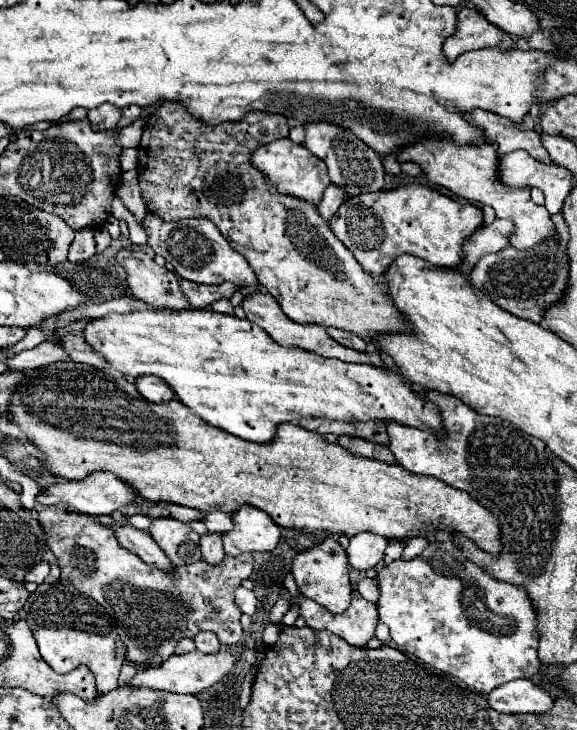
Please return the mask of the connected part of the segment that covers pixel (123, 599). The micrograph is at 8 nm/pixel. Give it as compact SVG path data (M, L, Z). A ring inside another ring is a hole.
M35 503L37 519L47 535L47 545L59 559L61 583L73 585L87 597L93 597L103 609L113 617L115 627L119 629L121 641L127 645L127 659L131 663L147 661L153 667L161 665L175 653L175 645L183 637L195 637L201 631L211 631L223 645L237 645L241 641L243 629L239 623L241 609L235 605L233 593L241 585L243 579L251 577L253 557L251 553L241 553L239 557L225 557L217 567L207 565L205 561L197 561L195 565L175 567L175 573L163 573L153 565L143 563L135 553L123 549L109 525L101 525L91 515L70 511L65 504L57 507L45 507Z

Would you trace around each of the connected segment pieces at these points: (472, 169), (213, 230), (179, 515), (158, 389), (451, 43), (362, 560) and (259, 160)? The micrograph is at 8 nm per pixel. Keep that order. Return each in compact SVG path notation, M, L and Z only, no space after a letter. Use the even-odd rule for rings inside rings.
M439 137L425 139L423 143L417 143L413 147L401 149L397 153L397 159L403 161L413 161L417 163L429 183L441 185L455 193L457 197L469 201L469 203L479 203L479 205L489 205L495 209L495 215L501 219L509 219L515 223L515 233L511 235L511 245L517 249L529 249L539 241L545 241L545 237L555 229L549 213L545 207L535 205L529 197L529 189L507 189L503 187L501 181L497 181L497 149L493 143L483 143L479 147L475 145L463 145L457 147L451 141L443 141Z
M149 211L143 219L143 227L145 227L151 249L157 255L161 255L167 263L171 263L173 271L187 281L205 283L205 285L217 285L223 281L231 281L231 283L245 285L245 287L259 285L257 277L249 269L249 263L245 261L245 257L239 255L229 245L229 241L221 235L221 231L213 225L213 221L207 221L205 217L161 221L161 217L157 217L155 213Z
M165 503L165 505L159 505L161 509L165 507L165 513L163 517L173 517L177 521L183 521L183 523L191 523L191 521L203 521L205 515L201 511L195 511L195 509L187 509L187 507L181 507L181 505L171 505L171 503Z
M143 375L143 377L137 377L135 379L135 385L139 389L139 393L151 401L151 403L167 403L175 397L173 389L161 379L161 377L155 377L155 375Z
M461 9L457 15L457 31L443 45L443 51L449 61L455 61L459 55L483 47L503 47L511 49L513 41L507 33L495 29L477 9Z
M359 533L351 539L347 547L349 565L359 571L367 571L383 559L385 547L387 547L387 539L375 537L371 533Z
M277 139L273 143L267 143L259 149L255 149L251 155L251 165L269 179L269 183L273 185L273 189L277 193L297 197L297 199L313 203L313 205L319 205L319 201L323 199L323 191L331 183L323 161L319 161L313 153L309 153L305 145L297 145L291 139Z

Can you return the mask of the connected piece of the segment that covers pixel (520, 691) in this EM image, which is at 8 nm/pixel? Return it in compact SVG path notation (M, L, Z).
M531 679L511 681L495 687L487 695L489 705L499 713L549 713L553 709L553 697L535 685Z

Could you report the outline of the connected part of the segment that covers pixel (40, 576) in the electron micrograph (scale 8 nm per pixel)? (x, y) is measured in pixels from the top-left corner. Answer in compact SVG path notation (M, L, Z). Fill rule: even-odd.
M41 561L39 565L35 565L33 569L29 569L29 571L27 571L25 581L35 581L35 583L39 585L39 583L43 583L43 581L45 581L45 577L47 577L47 575L49 575L49 563Z

